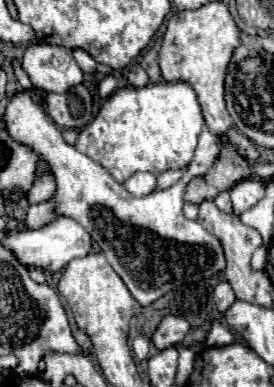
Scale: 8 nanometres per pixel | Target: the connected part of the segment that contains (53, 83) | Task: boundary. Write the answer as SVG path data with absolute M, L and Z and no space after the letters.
M32 43L22 57L22 67L32 85L48 93L66 93L72 85L82 83L82 71L72 51L60 45Z

